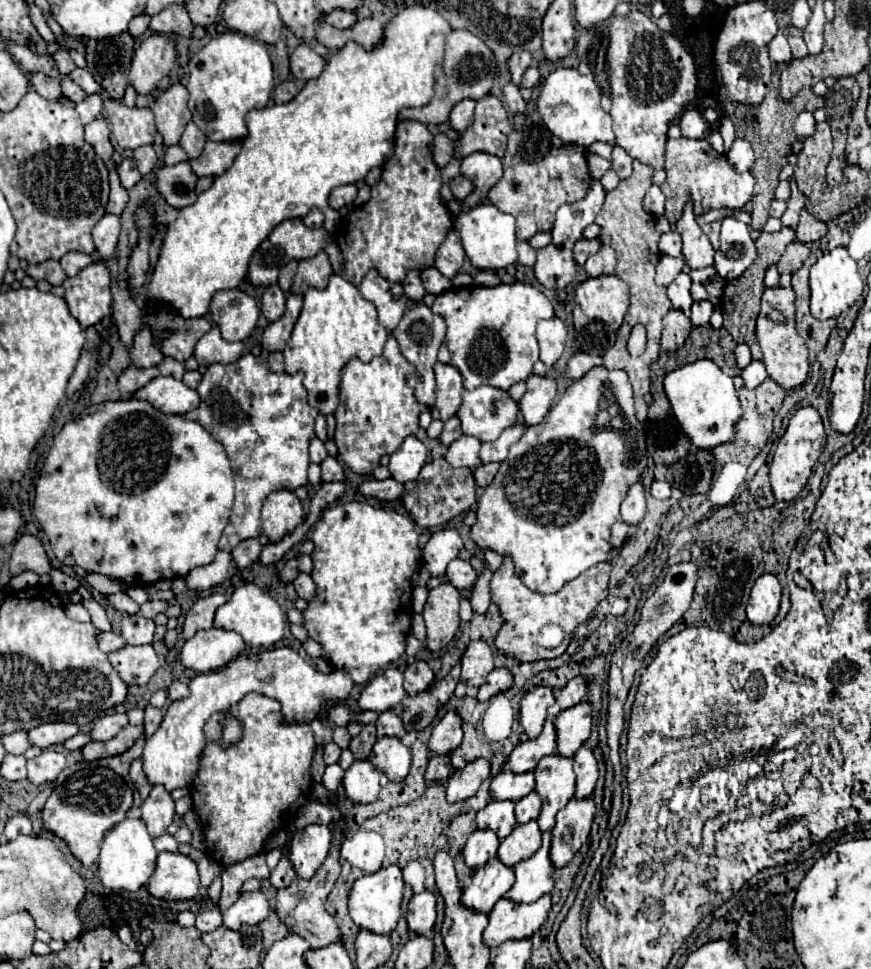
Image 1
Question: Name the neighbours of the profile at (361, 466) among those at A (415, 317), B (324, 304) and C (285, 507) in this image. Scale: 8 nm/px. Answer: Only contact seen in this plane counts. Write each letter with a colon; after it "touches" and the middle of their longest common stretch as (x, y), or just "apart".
A: touches (410, 374)
B: touches (362, 361)
C: apart

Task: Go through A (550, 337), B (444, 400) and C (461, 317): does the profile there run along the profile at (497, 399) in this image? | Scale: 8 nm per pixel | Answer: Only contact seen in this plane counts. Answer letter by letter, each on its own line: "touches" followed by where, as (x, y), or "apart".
A: apart
B: touches (461, 402)
C: touches (488, 385)

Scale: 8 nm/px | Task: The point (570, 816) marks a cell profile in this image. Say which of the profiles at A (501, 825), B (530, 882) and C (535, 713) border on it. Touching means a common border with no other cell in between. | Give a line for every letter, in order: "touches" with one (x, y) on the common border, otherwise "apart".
A: apart
B: touches (549, 853)
C: apart

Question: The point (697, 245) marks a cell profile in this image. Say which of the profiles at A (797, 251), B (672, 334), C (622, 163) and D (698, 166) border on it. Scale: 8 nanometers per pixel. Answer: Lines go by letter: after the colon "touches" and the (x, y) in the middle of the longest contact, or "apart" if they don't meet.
A: apart
B: apart
C: apart
D: touches (683, 211)

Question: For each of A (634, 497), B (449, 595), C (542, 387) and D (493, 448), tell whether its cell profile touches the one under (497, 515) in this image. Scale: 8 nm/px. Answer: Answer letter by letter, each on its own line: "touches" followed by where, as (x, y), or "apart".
A: touches (624, 498)
B: apart
C: touches (545, 415)
D: touches (512, 444)

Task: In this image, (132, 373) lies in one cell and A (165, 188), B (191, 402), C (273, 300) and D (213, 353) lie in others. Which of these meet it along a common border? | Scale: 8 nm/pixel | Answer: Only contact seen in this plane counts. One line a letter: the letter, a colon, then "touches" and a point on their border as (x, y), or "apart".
A: apart
B: touches (144, 385)
C: apart
D: apart

